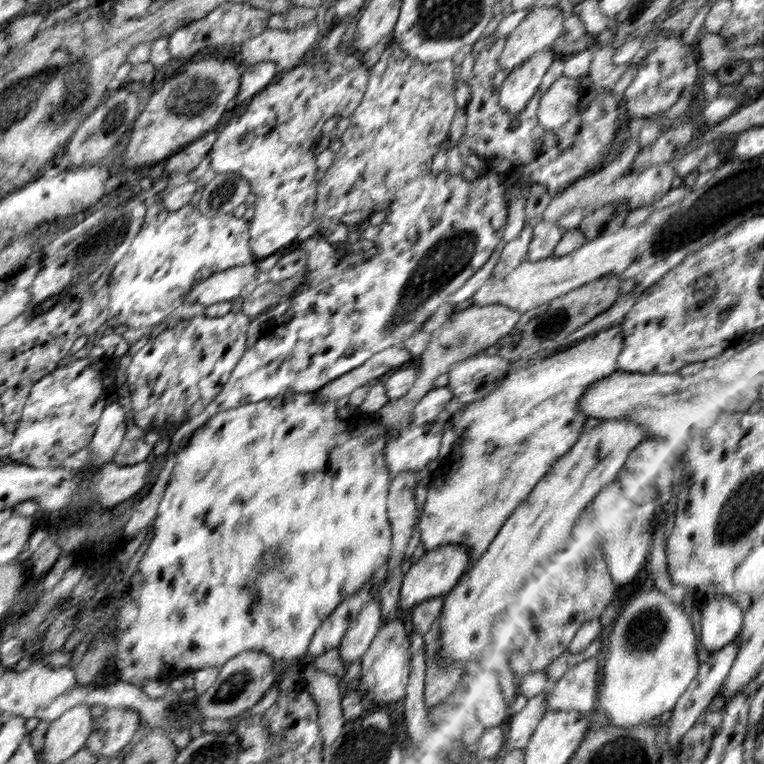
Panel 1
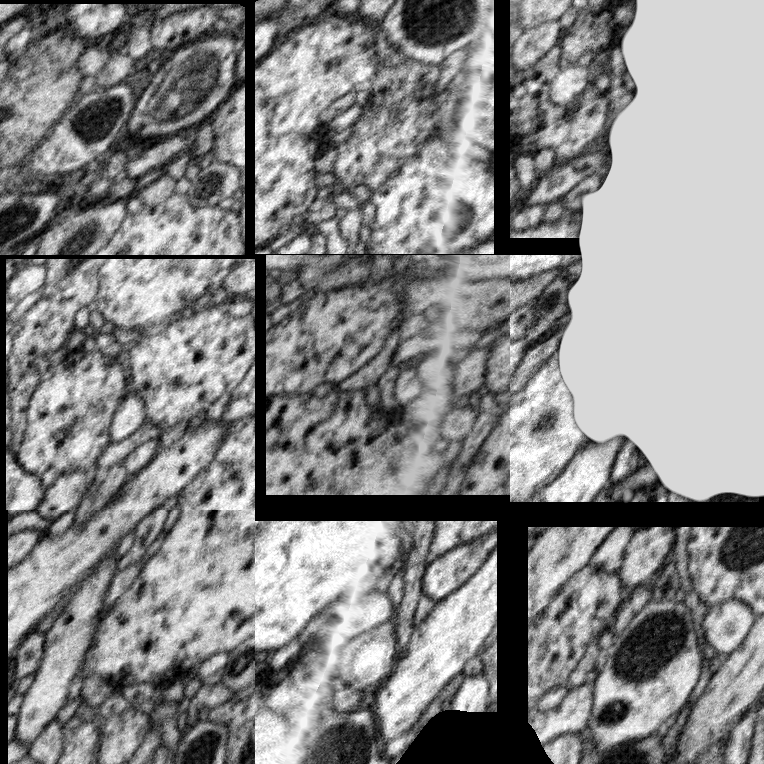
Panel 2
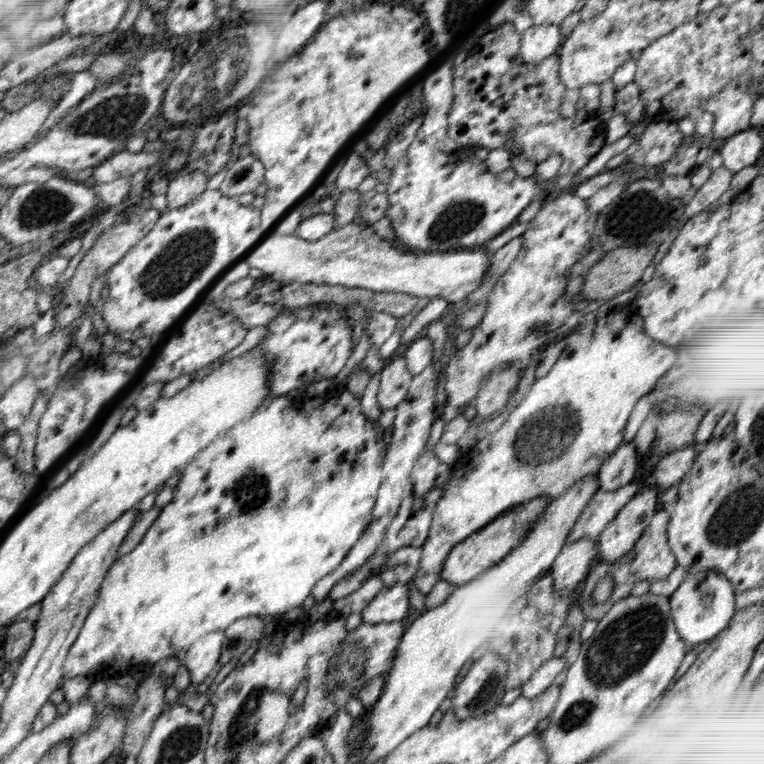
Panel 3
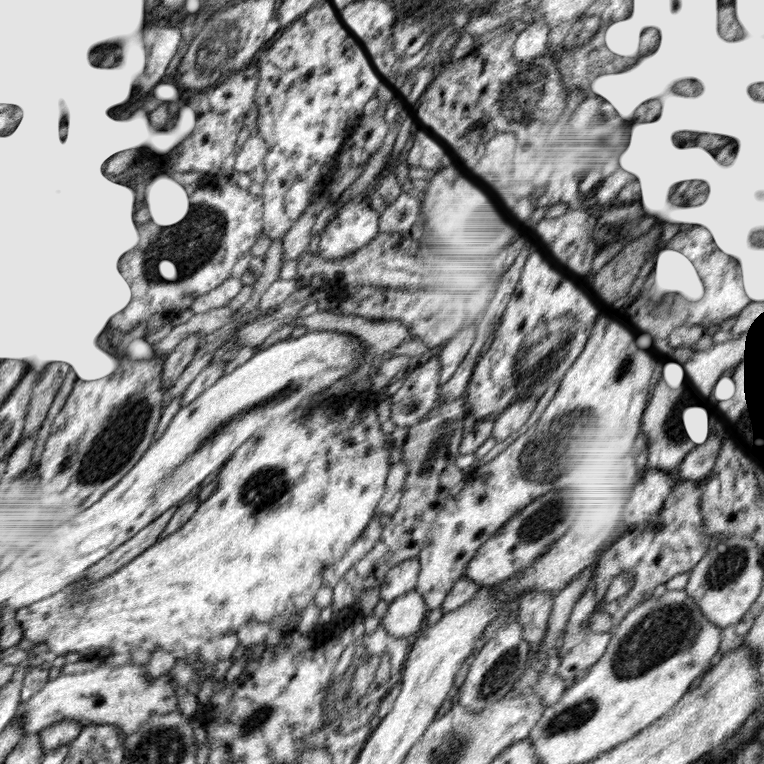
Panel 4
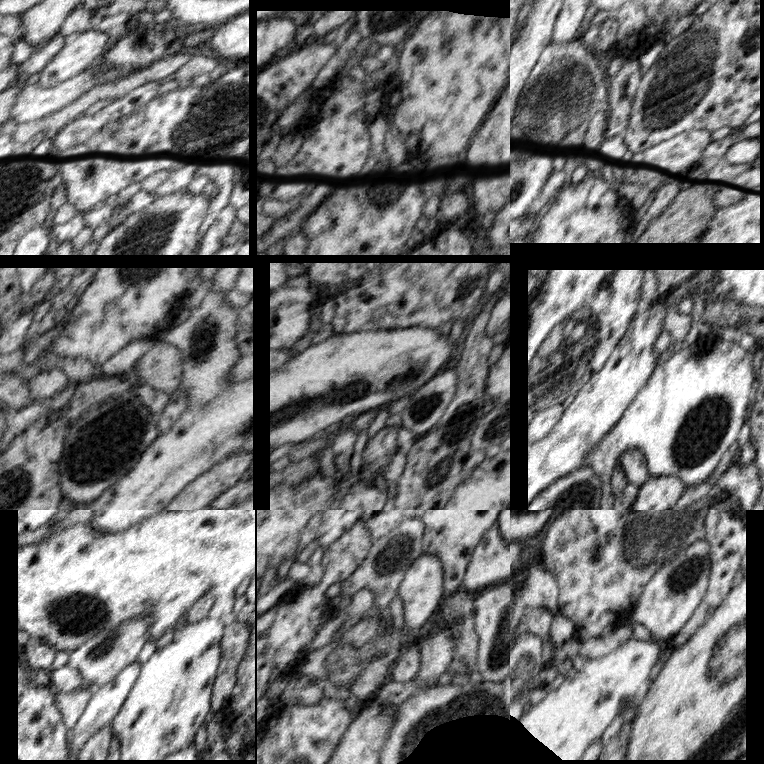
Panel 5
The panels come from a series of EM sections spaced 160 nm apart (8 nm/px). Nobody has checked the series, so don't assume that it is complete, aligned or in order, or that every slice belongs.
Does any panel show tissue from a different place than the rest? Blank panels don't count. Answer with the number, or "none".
none

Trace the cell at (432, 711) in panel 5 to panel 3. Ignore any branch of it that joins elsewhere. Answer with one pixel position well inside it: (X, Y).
(470, 745)

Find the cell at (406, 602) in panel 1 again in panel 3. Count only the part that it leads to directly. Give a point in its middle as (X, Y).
(480, 554)

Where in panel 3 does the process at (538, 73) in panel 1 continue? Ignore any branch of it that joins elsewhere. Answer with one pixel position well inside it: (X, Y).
(540, 43)

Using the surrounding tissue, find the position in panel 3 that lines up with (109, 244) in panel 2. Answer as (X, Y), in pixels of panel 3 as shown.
(135, 243)

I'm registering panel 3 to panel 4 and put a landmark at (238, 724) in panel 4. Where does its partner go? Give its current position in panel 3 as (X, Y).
(234, 707)

